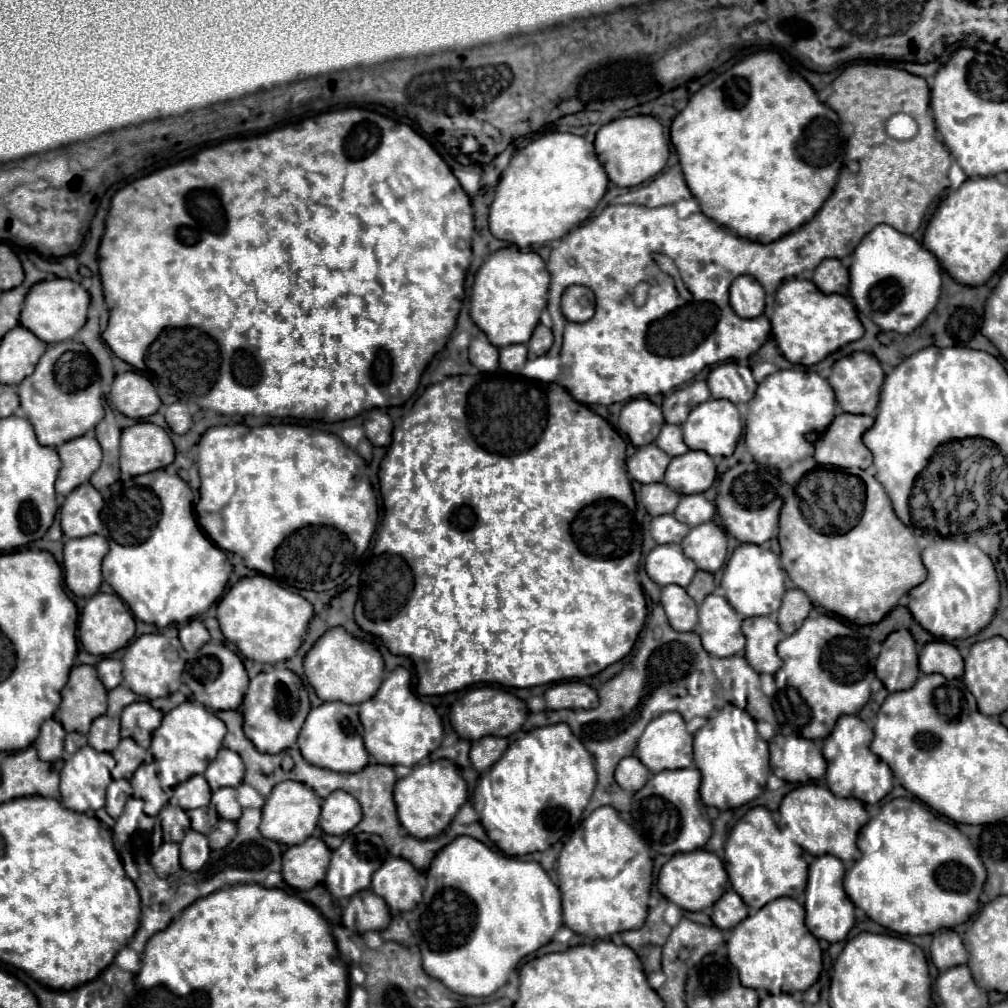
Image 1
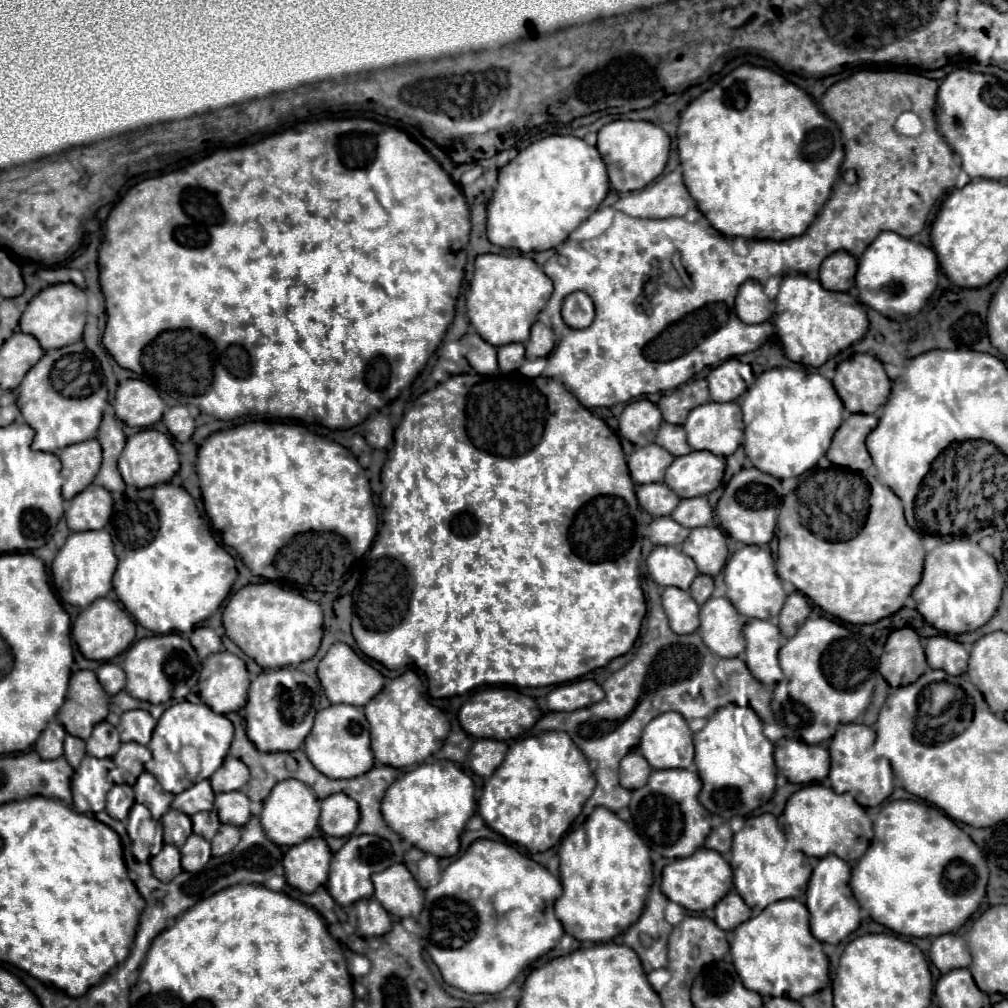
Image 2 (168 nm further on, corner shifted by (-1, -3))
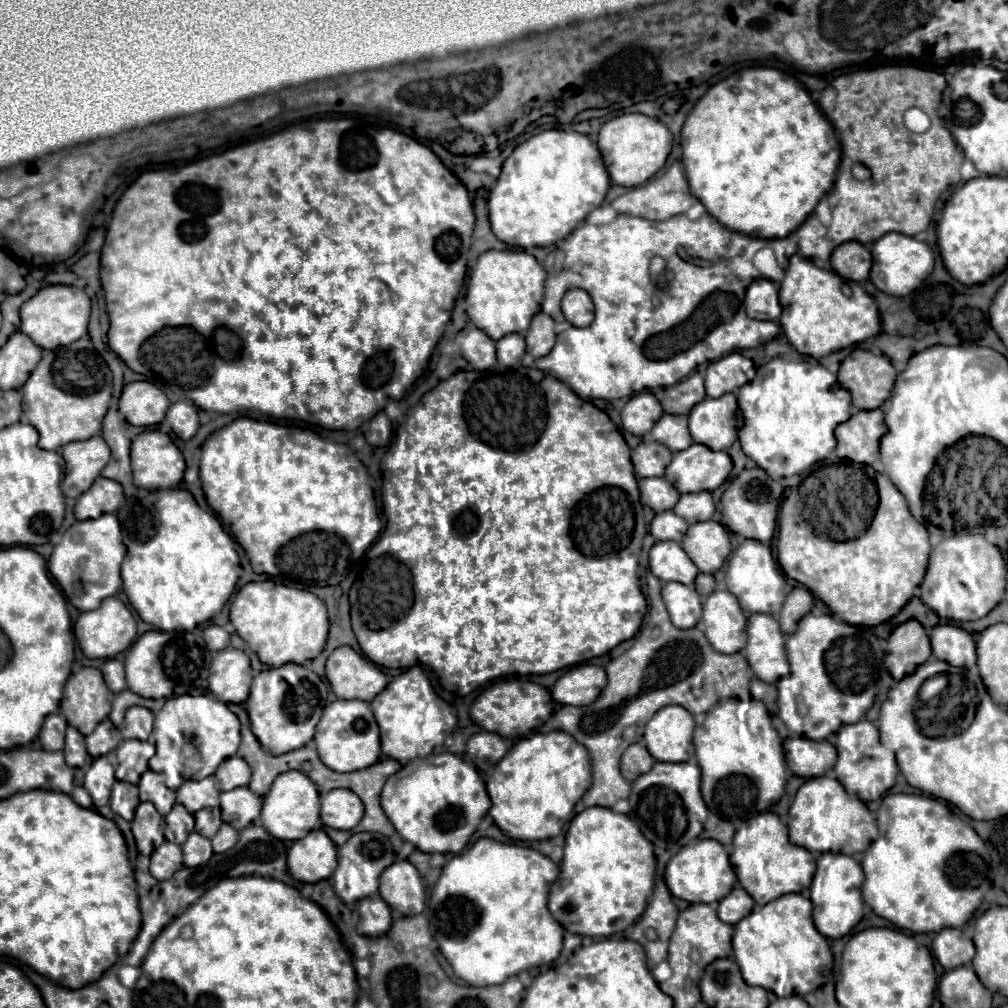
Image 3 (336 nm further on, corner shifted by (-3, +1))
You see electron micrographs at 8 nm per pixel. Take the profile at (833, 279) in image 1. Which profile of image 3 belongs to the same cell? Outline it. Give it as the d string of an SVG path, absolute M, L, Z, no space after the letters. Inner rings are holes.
M844 242L830 256L832 270L840 274L844 280L862 282L868 278L872 256L870 250L860 242Z

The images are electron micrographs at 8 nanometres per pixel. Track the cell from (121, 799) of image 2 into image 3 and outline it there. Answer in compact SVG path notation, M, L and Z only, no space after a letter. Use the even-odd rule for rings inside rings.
M116 782L112 786L112 796L110 796L110 808L114 814L122 816L124 820L132 820L136 806L140 804L138 800L138 786L130 782Z

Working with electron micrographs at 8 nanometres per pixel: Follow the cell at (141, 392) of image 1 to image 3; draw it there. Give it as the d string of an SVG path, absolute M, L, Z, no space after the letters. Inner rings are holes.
M130 382L124 386L118 408L132 426L154 426L164 420L170 402L152 382Z

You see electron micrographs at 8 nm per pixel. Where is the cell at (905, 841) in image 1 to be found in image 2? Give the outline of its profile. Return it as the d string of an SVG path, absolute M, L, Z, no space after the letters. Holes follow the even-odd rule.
M894 800L882 806L874 820L874 840L850 878L858 904L876 922L896 934L916 938L958 932L978 910L986 884L986 858L972 838L940 808L914 800Z

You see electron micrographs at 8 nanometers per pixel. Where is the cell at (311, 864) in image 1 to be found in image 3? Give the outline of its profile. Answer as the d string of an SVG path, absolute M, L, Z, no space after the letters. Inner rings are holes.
M312 830L288 850L288 870L298 882L328 880L336 870L336 844L324 830Z

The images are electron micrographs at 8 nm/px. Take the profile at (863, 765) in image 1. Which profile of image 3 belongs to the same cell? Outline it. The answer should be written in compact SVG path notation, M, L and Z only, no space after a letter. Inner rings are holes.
M860 720L856 724L844 724L840 732L836 734L836 750L838 750L838 762L834 766L836 778L844 788L852 794L856 794L862 802L872 802L882 798L896 782L898 766L896 756L892 748L880 744L880 734L874 722Z

